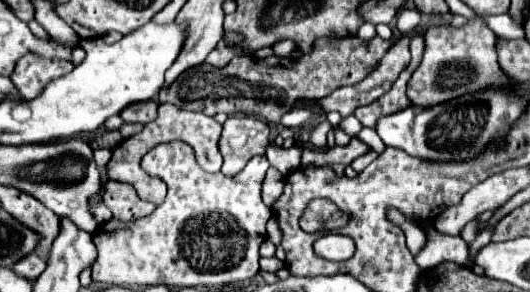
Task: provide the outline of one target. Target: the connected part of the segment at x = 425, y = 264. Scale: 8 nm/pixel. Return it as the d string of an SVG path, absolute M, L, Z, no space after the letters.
M428 229L426 235L428 235L428 243L414 257L416 265L422 271L432 269L442 261L454 261L458 265L474 267L470 259L470 247L462 237L448 237L448 235L438 233L436 229Z

